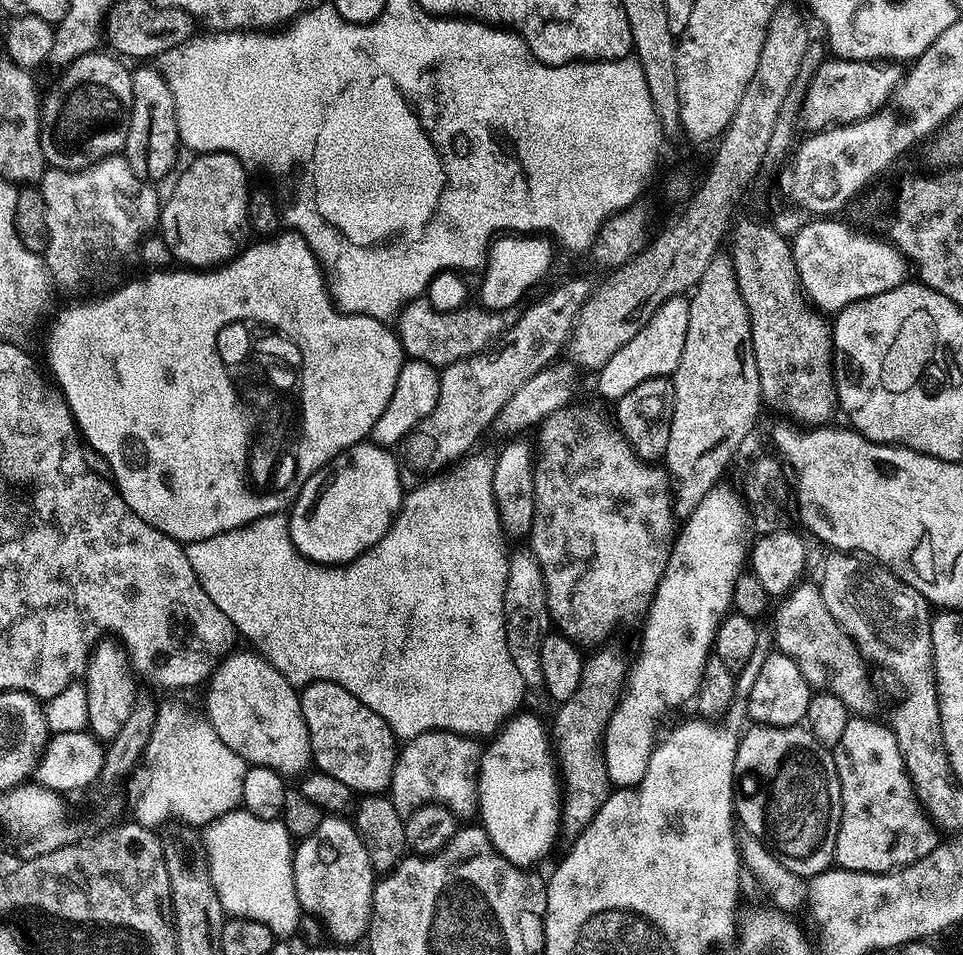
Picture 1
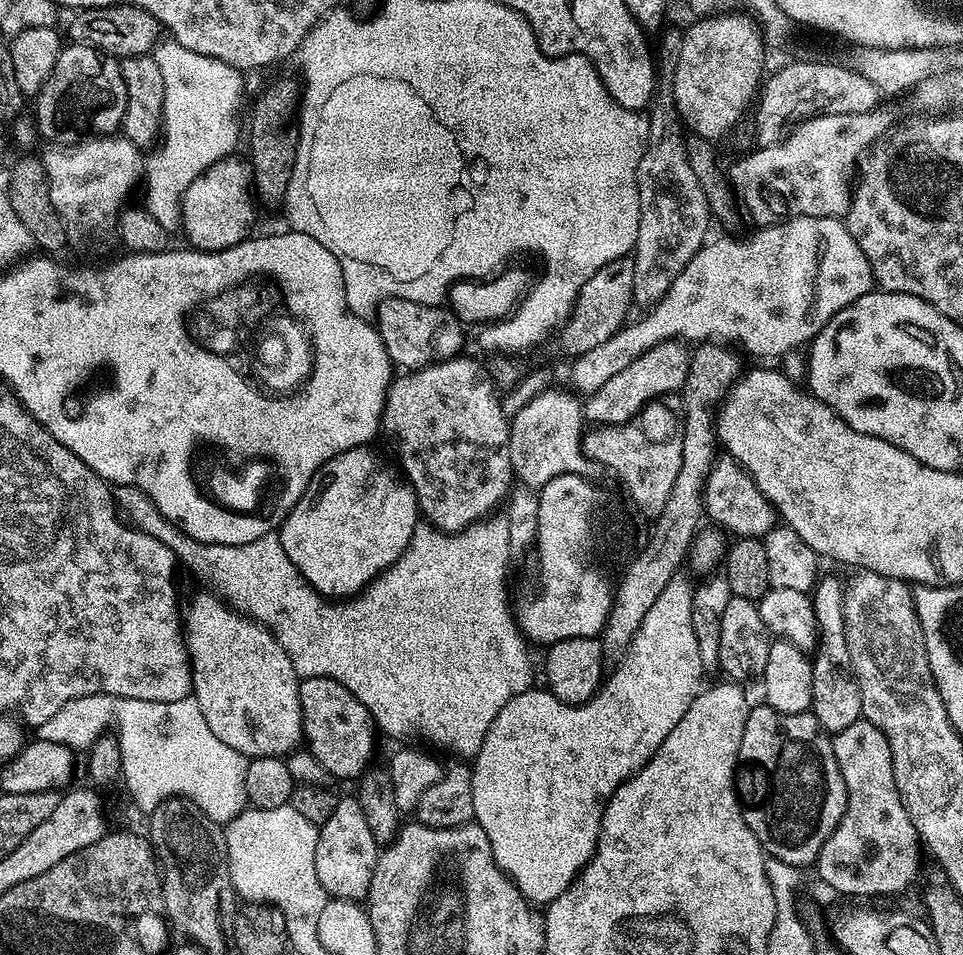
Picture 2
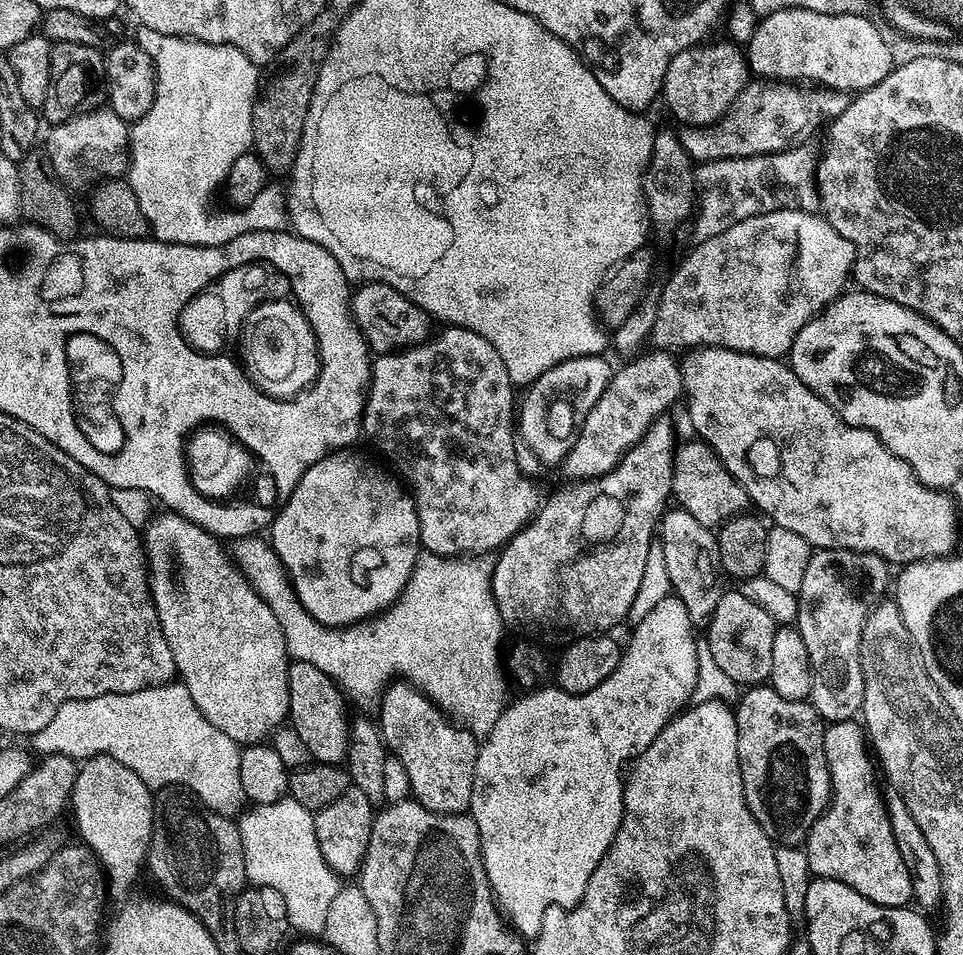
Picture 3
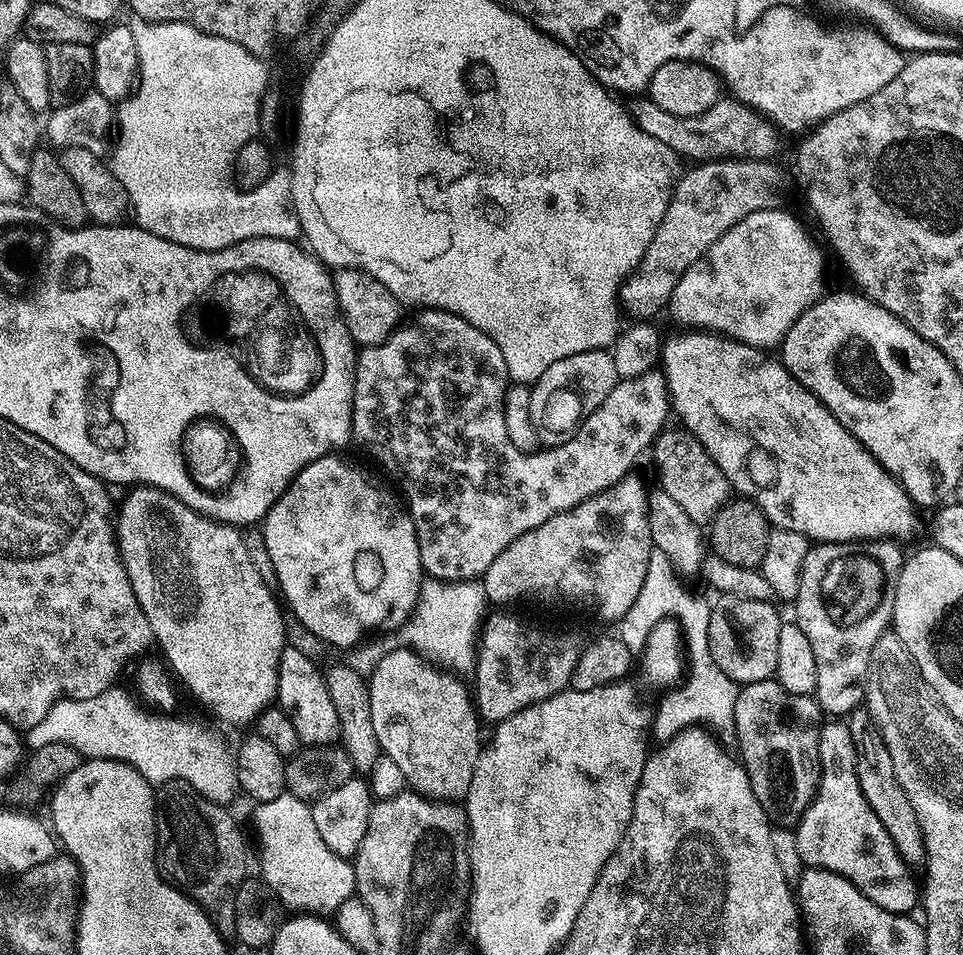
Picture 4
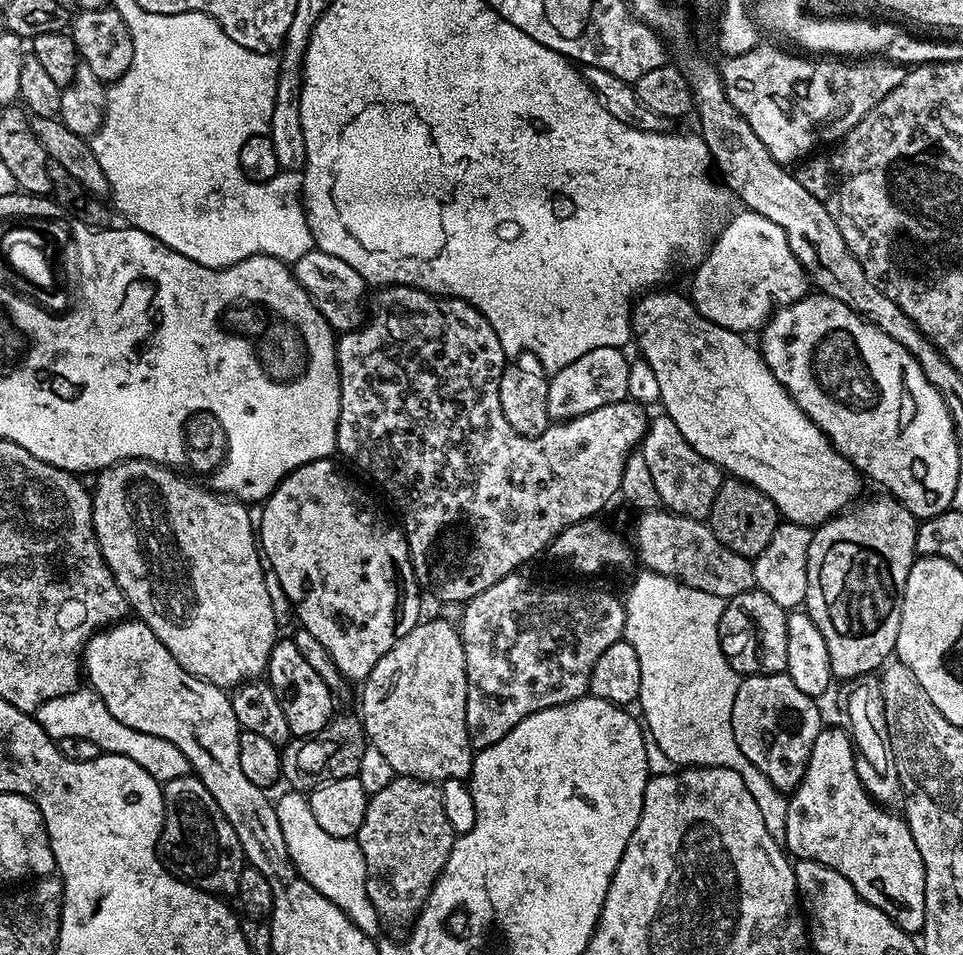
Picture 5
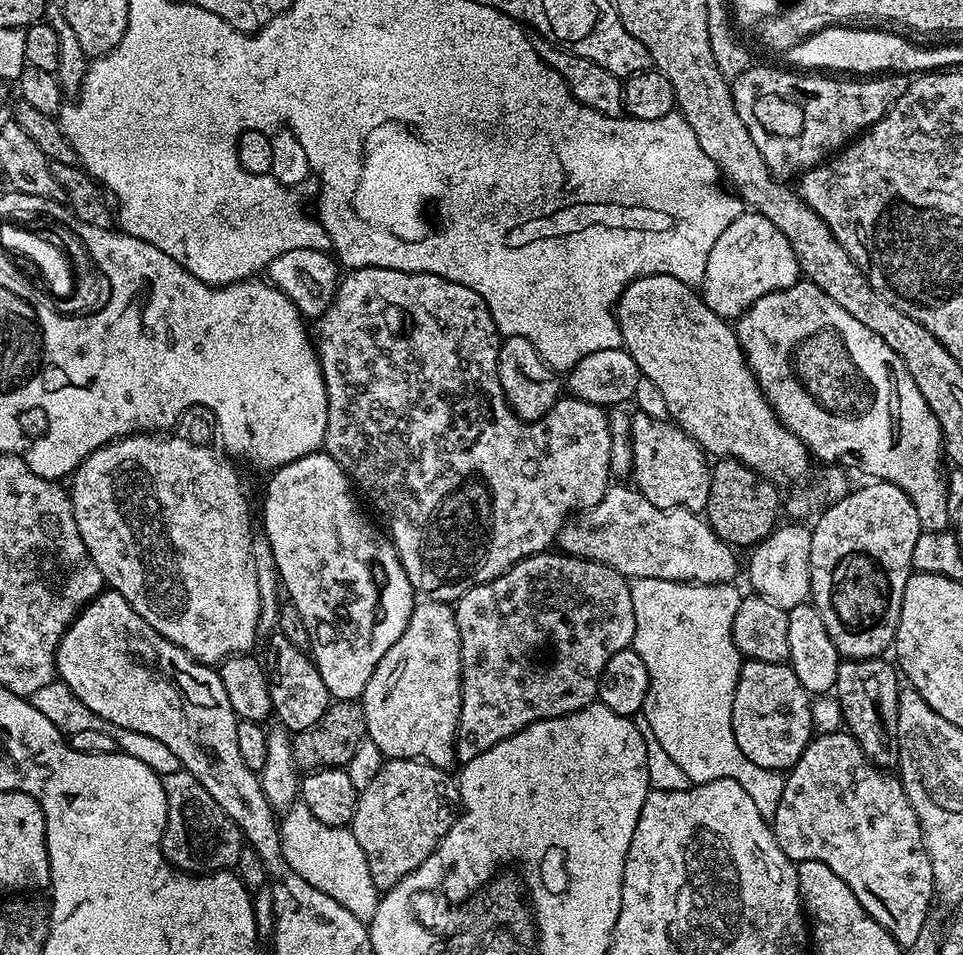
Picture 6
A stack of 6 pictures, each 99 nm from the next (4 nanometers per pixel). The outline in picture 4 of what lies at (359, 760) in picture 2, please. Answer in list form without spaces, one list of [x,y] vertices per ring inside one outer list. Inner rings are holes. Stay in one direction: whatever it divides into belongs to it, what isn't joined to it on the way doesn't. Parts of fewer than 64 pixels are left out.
[[[286,646],[282,650],[282,658],[278,662],[276,700],[286,718],[290,718],[301,745],[330,744],[339,737],[338,713],[334,711],[334,702],[330,702],[321,665],[316,665],[300,648]]]

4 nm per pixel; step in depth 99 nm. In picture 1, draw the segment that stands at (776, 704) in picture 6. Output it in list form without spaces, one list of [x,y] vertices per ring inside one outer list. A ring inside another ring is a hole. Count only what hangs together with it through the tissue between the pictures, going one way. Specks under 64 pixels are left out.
[[[769,724],[751,725],[752,729],[745,731],[740,738],[740,745],[736,747],[736,757],[734,758],[734,816],[738,821],[739,827],[743,829],[747,835],[752,836],[756,840],[761,840],[768,849],[774,854],[774,858],[778,858],[778,862],[782,862],[782,866],[786,866],[786,870],[794,870],[794,874],[811,878],[819,876],[820,873],[828,871],[833,867],[836,858],[836,839],[838,838],[838,826],[842,818],[842,790],[838,782],[838,770],[834,766],[834,758],[829,748],[822,742],[818,742],[818,738],[814,738],[814,734],[806,726],[800,724],[791,724],[790,726],[770,726]]]

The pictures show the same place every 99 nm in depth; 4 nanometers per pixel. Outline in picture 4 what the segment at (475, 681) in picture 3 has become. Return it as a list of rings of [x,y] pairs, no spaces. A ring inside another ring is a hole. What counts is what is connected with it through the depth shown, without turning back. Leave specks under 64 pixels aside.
[[[425,582],[420,585],[420,597],[406,625],[412,635],[411,647],[422,656],[451,670],[464,674],[476,662],[478,631],[485,617],[484,590],[476,582]]]

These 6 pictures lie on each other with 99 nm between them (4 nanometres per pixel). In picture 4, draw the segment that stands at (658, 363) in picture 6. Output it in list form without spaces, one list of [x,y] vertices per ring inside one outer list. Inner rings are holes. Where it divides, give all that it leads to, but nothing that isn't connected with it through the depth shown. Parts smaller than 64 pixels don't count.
[[[680,331],[684,332],[670,337],[669,340],[667,337],[662,344],[662,371],[664,381],[668,384],[671,411],[674,413],[675,419],[677,416],[680,419],[677,421],[687,428],[690,434],[694,434],[694,438],[698,438],[698,442],[702,442],[706,454],[710,454],[710,458],[714,458],[718,470],[722,470],[722,474],[726,474],[729,485],[735,491],[737,488],[740,491],[737,493],[741,497],[754,501],[763,510],[769,525],[794,530],[798,534],[808,537],[809,541],[825,544],[849,544],[851,540],[901,538],[900,536],[906,535],[915,526],[917,509],[902,485],[881,467],[880,463],[858,442],[858,438],[854,438],[854,434],[850,434],[850,430],[846,430],[846,426],[842,426],[842,422],[838,422],[838,418],[834,418],[834,414],[830,414],[830,410],[813,392],[806,390],[806,386],[802,386],[785,370],[779,359],[768,360],[769,353],[767,351],[751,348],[748,344],[732,340],[729,336],[722,336],[718,332]]]

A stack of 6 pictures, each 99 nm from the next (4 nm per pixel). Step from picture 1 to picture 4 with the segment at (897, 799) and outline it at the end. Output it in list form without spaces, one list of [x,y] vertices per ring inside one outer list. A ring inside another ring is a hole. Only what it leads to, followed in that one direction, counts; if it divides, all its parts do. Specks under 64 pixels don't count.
[[[825,723],[820,730],[820,785],[812,804],[802,814],[794,831],[798,854],[810,868],[825,868],[846,878],[870,902],[882,910],[911,913],[918,904],[918,880],[912,877],[913,869],[898,854],[886,826],[878,822],[878,814],[870,810],[870,802],[862,794],[856,773],[856,747],[847,723]]]

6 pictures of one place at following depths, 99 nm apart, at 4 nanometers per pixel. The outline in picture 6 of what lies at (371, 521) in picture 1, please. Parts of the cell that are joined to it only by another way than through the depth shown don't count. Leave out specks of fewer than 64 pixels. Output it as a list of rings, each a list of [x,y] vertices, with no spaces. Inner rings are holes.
[[[323,450],[312,452],[282,465],[269,476],[272,477],[264,492],[262,530],[270,538],[283,591],[291,604],[298,606],[302,622],[306,622],[310,655],[318,674],[322,674],[322,682],[326,682],[329,697],[360,700],[378,662],[402,638],[402,630],[406,630],[414,607],[410,578],[402,570],[391,539],[364,517],[352,481],[333,456]]]

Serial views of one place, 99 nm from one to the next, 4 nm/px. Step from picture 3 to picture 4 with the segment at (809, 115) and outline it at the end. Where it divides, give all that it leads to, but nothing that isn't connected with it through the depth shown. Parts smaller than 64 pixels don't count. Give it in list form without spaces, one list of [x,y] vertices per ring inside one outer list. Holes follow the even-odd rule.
[[[636,94],[627,101],[628,114],[633,122],[650,138],[658,138],[669,153],[677,152],[690,162],[707,162],[721,158],[749,158],[765,162],[776,152],[777,129],[759,113],[746,107],[741,100],[721,98],[710,110],[693,116],[679,116],[662,110],[658,102],[648,99],[647,95]]]

